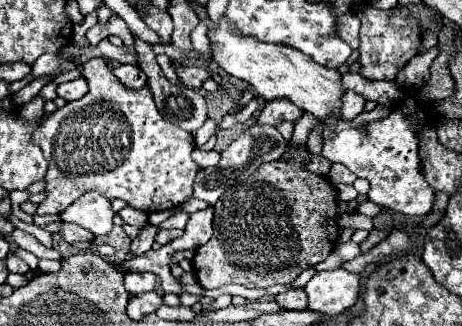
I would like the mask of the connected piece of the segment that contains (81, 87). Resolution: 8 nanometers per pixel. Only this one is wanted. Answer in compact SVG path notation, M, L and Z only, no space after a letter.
M83 77L69 81L69 83L61 83L57 87L57 95L63 97L65 101L75 101L75 99L87 95L87 91L89 91L89 85L87 85L87 79L83 79Z

